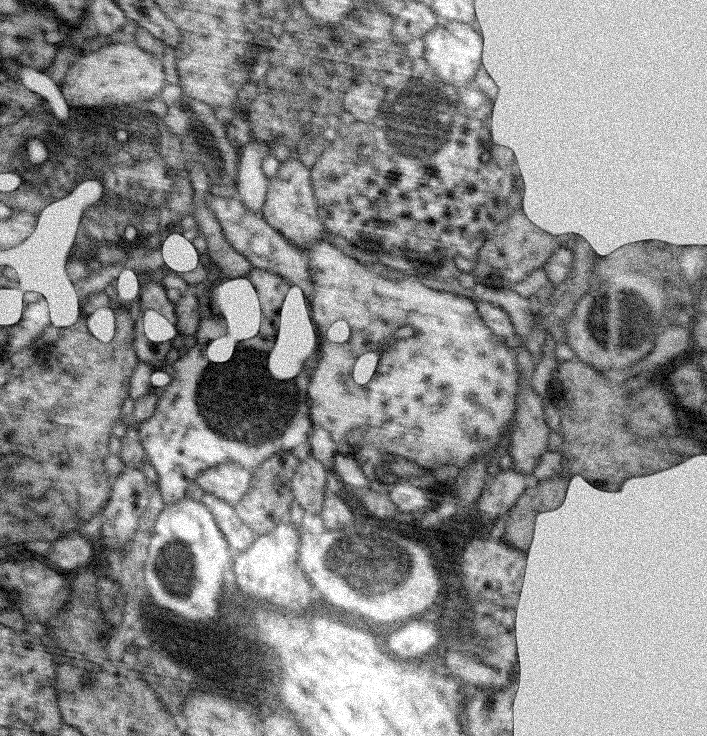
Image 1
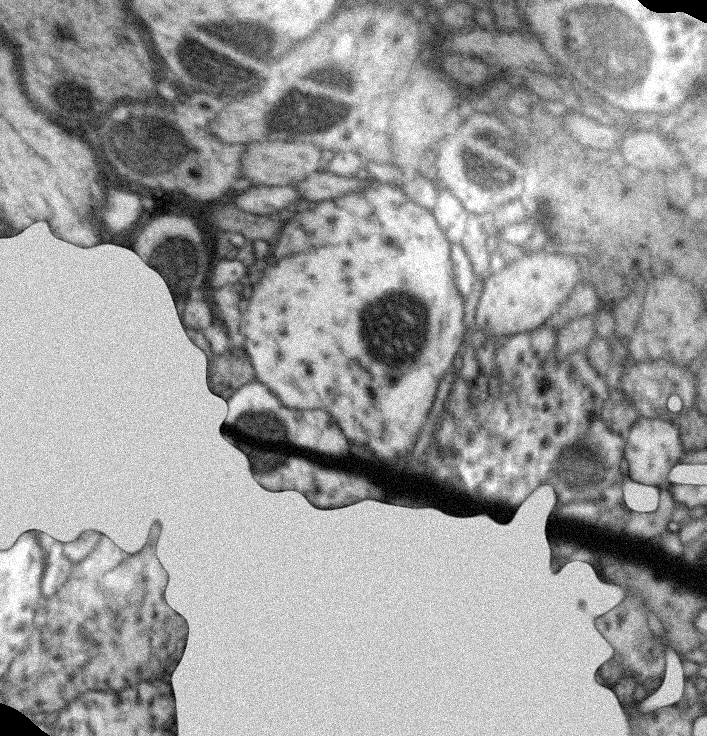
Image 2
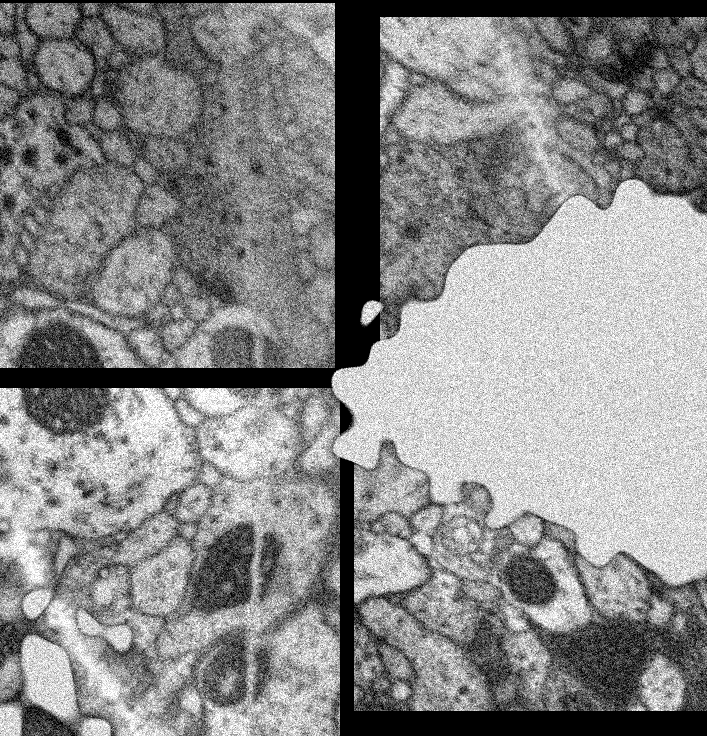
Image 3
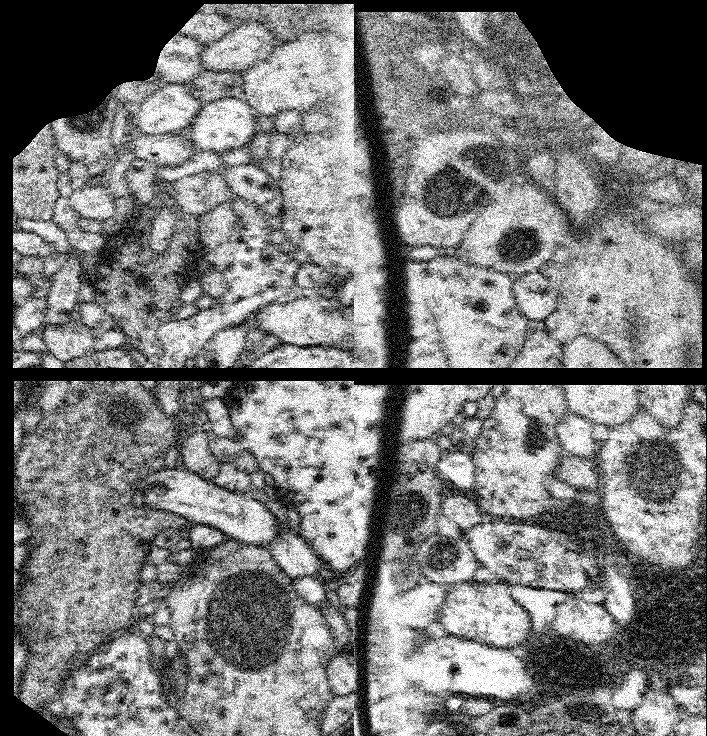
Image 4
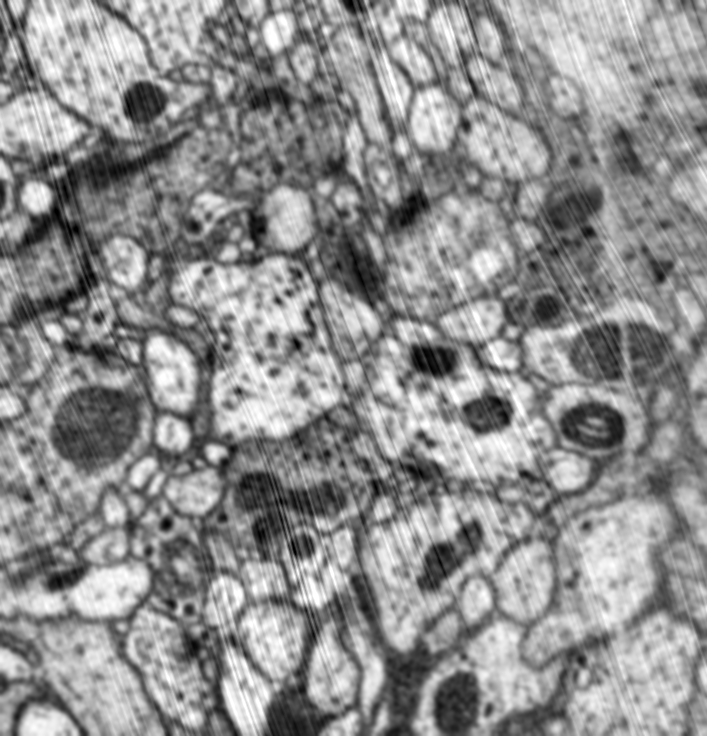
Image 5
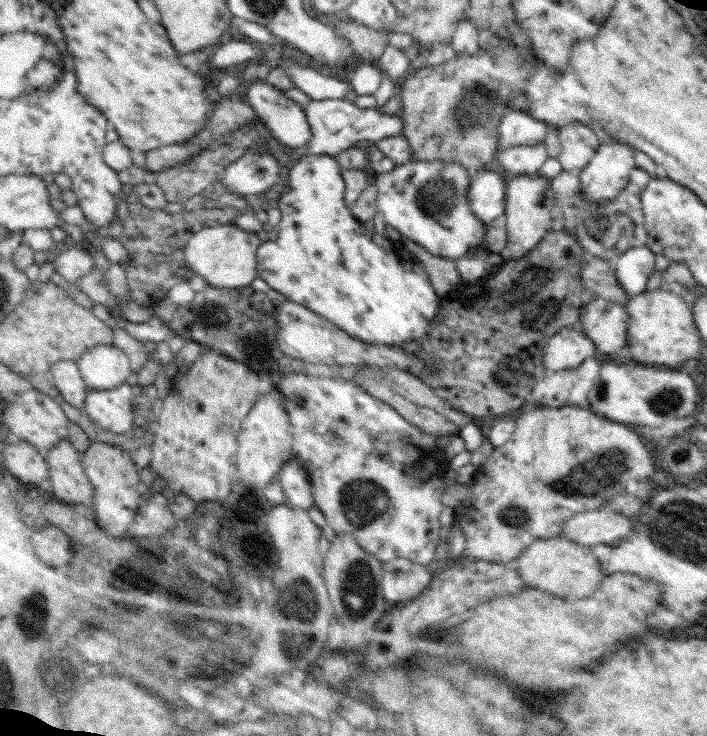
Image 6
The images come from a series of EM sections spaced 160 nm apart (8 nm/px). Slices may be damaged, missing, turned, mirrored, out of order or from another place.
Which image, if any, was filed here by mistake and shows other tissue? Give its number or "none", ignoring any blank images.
none

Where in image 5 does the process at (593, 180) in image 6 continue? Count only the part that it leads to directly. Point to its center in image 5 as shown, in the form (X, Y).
(113, 592)

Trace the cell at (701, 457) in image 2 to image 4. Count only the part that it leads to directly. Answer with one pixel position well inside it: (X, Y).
(171, 111)

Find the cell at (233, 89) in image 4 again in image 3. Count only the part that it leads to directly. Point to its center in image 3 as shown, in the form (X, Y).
(89, 32)

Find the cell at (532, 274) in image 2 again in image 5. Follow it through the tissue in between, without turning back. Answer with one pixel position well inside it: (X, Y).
(472, 323)

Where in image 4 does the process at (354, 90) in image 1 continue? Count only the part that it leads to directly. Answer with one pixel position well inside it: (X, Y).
(197, 196)

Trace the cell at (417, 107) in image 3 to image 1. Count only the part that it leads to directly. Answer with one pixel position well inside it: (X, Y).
(120, 74)

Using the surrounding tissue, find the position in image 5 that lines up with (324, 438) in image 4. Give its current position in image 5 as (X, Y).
(269, 346)

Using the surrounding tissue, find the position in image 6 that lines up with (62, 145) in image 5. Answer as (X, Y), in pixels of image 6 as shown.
(197, 54)

